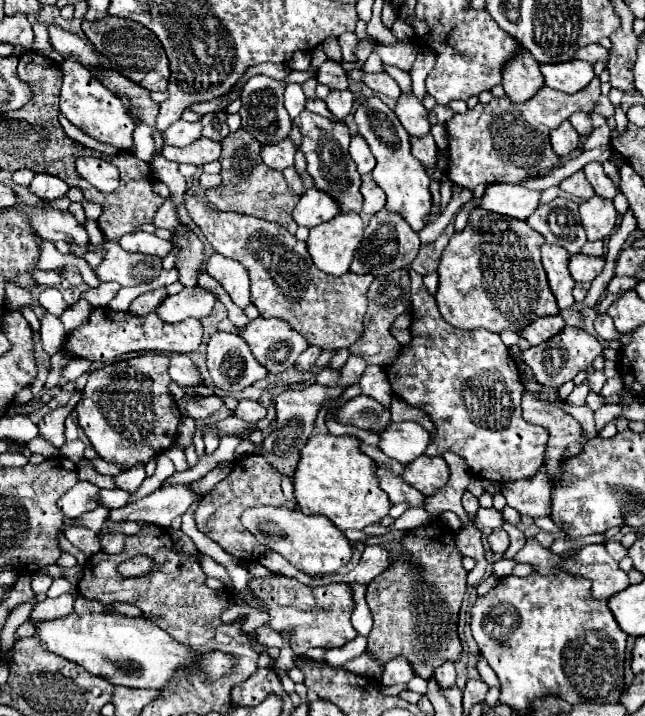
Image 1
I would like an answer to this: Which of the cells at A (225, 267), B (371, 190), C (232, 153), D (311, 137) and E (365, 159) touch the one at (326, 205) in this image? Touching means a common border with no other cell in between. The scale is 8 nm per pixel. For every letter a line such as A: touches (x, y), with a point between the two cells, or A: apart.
A: apart
B: apart
C: touches (292, 211)
D: touches (330, 196)
E: apart

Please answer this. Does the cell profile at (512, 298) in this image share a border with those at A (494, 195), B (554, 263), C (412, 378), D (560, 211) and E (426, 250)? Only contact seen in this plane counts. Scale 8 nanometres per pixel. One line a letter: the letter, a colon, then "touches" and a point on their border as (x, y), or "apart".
A: touches (501, 214)
B: touches (546, 276)
C: touches (458, 327)
D: touches (535, 230)
E: touches (441, 254)

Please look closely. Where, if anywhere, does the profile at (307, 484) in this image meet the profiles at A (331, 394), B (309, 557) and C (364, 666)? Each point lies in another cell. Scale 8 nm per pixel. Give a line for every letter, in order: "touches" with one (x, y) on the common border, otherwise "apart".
A: touches (299, 455)
B: touches (321, 515)
C: apart

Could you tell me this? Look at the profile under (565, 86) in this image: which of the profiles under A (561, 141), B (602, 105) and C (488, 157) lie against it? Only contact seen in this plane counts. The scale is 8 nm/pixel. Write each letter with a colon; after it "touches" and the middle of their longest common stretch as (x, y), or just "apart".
A: apart
B: apart
C: touches (568, 93)

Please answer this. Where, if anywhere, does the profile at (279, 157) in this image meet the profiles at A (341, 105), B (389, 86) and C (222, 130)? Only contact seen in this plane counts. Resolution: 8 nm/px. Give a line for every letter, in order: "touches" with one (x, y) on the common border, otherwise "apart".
A: apart
B: apart
C: apart

